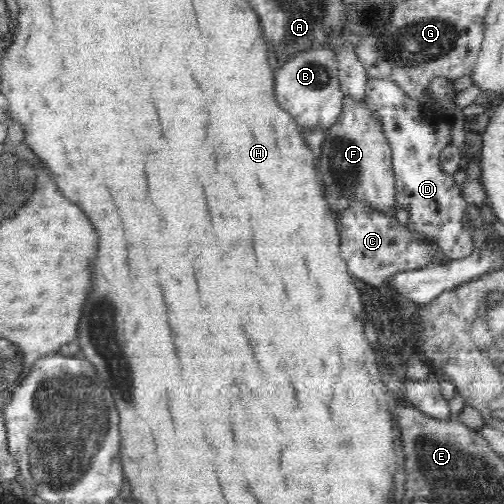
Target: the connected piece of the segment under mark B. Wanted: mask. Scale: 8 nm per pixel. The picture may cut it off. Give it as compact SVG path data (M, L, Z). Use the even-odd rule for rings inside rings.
M313 47L293 53L279 69L275 70L274 90L276 100L293 116L299 128L313 126L332 128L342 112L343 94L338 78L338 61L335 52L326 47Z

